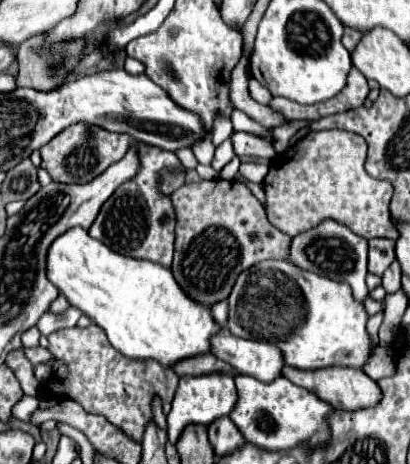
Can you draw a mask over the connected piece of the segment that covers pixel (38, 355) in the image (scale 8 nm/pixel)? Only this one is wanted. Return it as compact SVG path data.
M43 347L23 349L23 353L27 355L27 359L29 359L33 365L39 365L39 363L43 363L43 361L47 361L47 359L51 359L51 357L53 357L53 355L51 355L47 349L43 349Z

